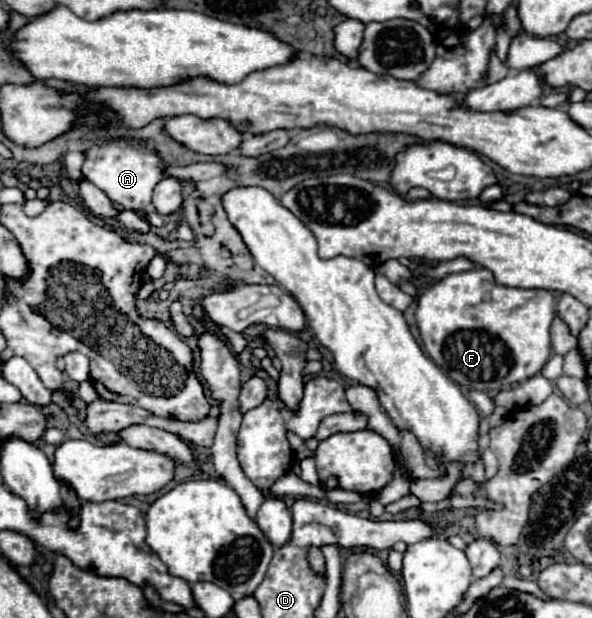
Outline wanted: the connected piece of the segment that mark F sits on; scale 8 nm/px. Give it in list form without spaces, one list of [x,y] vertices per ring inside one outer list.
[[[485,268],[449,274],[417,298],[415,320],[425,352],[451,380],[469,390],[497,392],[535,376],[551,356],[549,326],[555,298],[549,290],[499,286]]]

